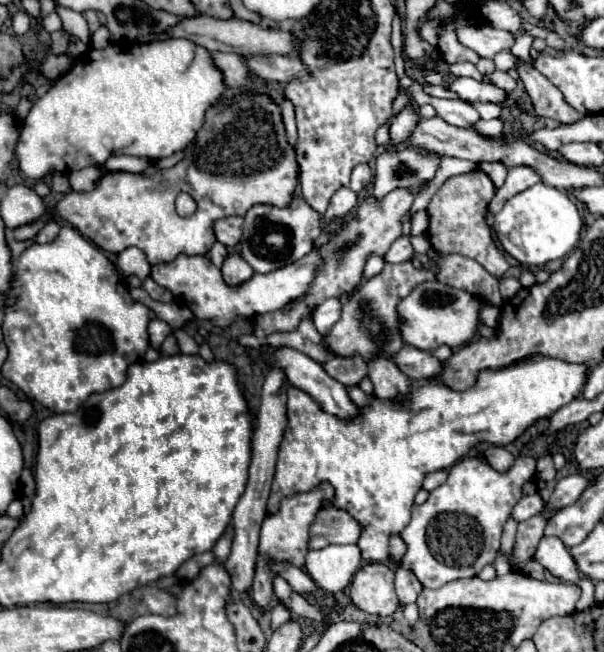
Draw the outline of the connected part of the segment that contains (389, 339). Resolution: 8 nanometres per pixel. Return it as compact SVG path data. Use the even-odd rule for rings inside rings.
M400 262L400 264L386 264L384 270L366 280L356 288L356 292L344 302L342 306L342 316L340 320L332 326L330 334L324 336L328 352L336 356L352 356L360 354L366 362L372 358L372 354L382 354L382 356L394 356L396 350L404 346L398 330L398 316L396 316L396 304L400 298L408 296L412 286L434 280L434 272L428 270L416 270L412 262Z

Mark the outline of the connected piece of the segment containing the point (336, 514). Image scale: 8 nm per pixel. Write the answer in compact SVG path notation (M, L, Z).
M322 508L316 514L316 520L310 524L310 542L312 550L326 548L328 544L356 544L360 536L360 524L344 510Z

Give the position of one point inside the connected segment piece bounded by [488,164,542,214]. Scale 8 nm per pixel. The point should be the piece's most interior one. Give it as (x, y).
(519, 178)

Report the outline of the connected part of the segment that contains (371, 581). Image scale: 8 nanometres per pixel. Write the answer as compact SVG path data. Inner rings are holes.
M378 562L364 564L350 584L350 598L368 614L392 616L400 608L394 592L394 570Z

